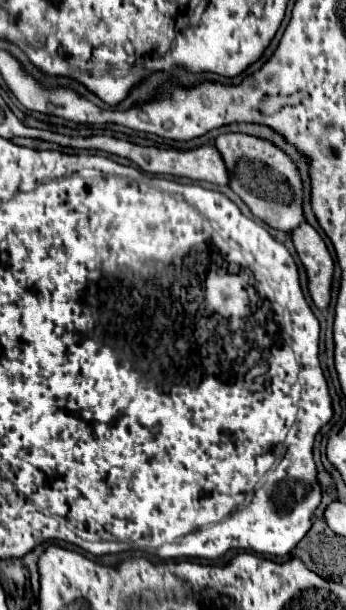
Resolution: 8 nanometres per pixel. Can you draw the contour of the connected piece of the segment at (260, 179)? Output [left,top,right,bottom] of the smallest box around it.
[215,133,305,231]

